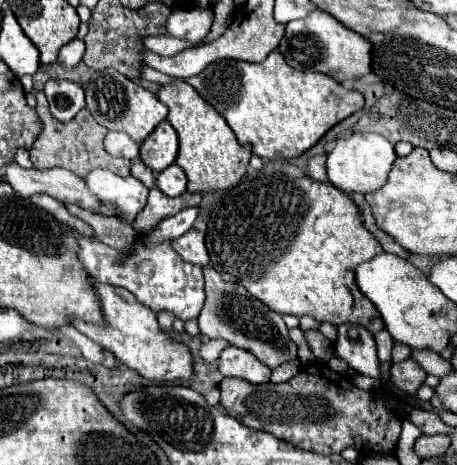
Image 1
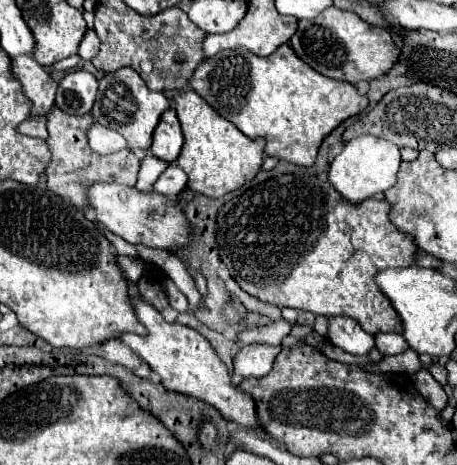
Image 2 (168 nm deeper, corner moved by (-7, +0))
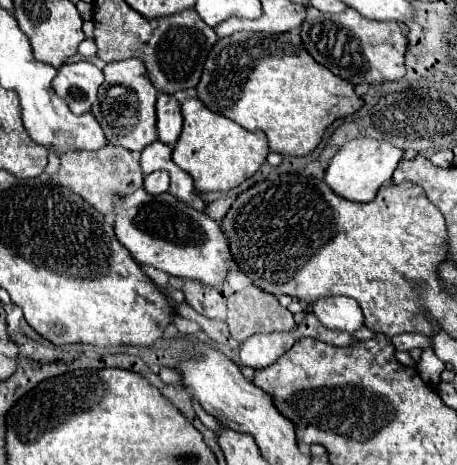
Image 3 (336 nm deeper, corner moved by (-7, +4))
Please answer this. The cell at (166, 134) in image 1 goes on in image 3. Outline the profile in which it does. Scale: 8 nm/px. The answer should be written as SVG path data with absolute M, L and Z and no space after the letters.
M159 95L157 97L157 135L159 141L173 147L181 135L183 117L179 101L173 95Z

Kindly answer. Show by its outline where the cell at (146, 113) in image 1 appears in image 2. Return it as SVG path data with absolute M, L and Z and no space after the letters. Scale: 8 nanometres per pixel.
M123 67L115 73L107 73L99 81L97 99L95 99L91 113L97 123L121 133L127 139L129 149L149 149L153 129L159 123L159 117L165 109L169 109L167 97L163 93L147 89L147 85L143 83L143 79L139 77L139 73L135 69Z

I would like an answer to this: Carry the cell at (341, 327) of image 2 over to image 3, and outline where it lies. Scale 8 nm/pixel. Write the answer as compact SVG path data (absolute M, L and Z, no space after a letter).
M325 297L315 301L311 307L327 329L337 329L353 335L363 327L361 307L349 297Z

